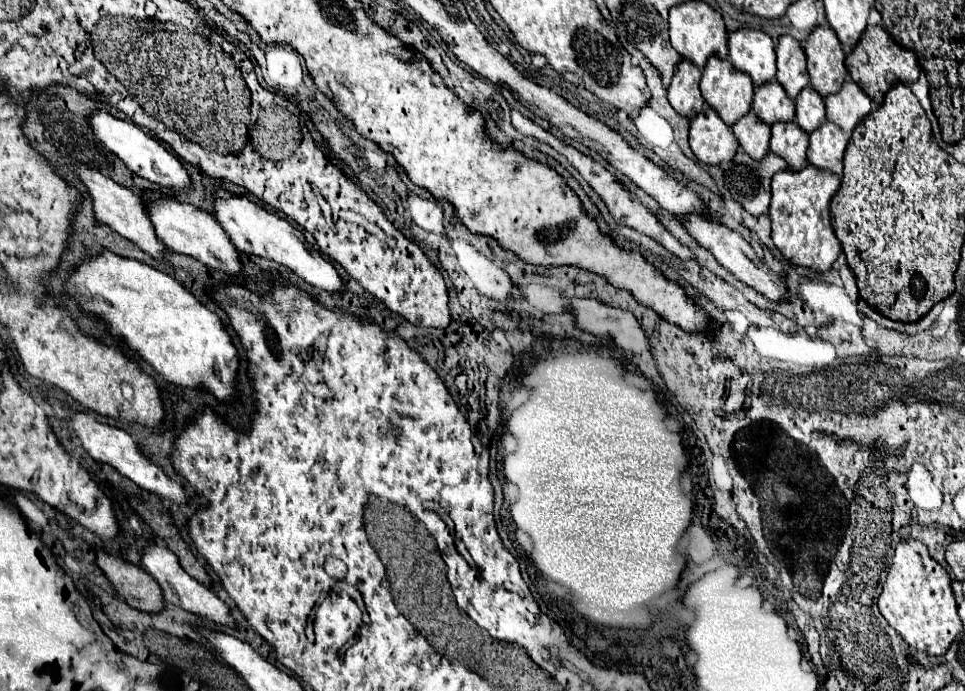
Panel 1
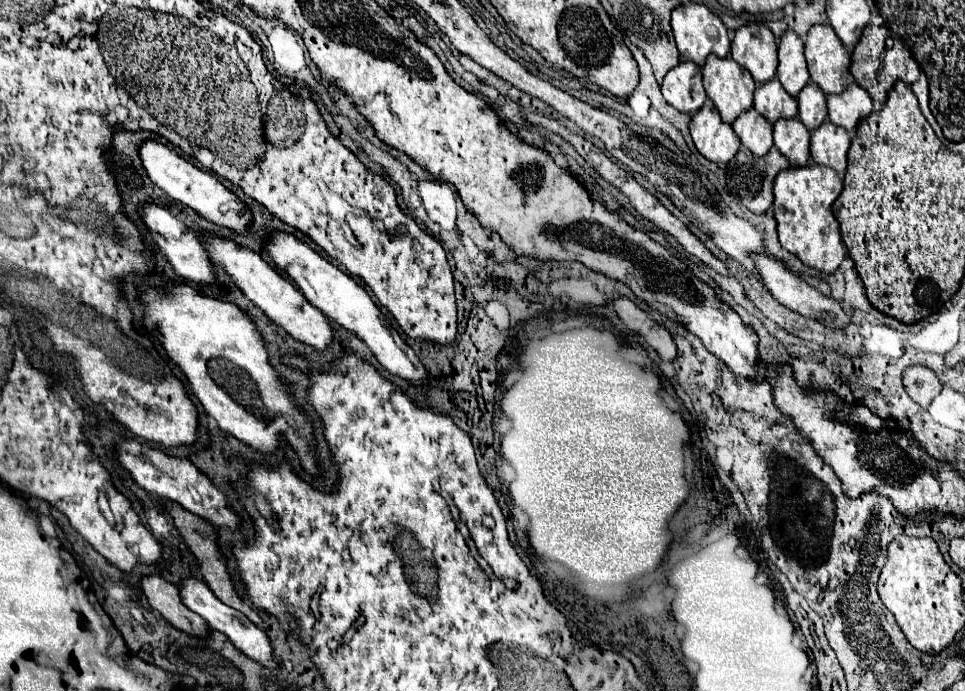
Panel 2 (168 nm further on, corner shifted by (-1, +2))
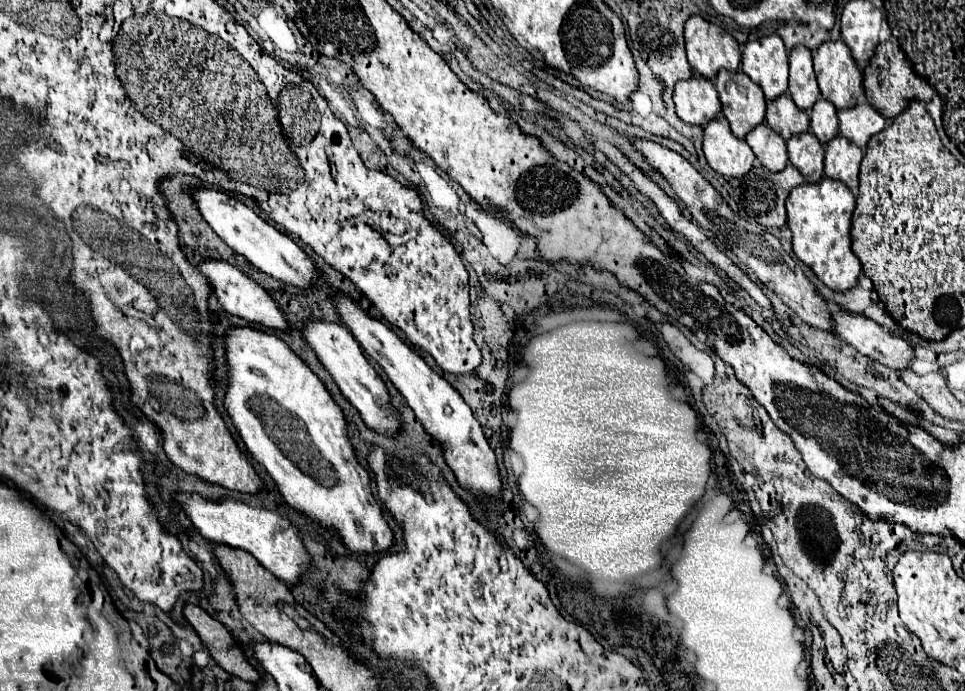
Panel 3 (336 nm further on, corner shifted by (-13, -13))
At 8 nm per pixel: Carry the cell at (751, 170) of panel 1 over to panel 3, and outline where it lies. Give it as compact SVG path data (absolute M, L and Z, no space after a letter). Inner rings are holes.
M758 159L754 161L754 167L742 177L742 199L740 199L740 205L742 209L762 227L766 229L774 229L774 227L784 227L786 225L786 207L784 207L784 201L788 197L788 193L802 185L804 183L804 177L800 175L800 171L796 167L792 167L790 163L786 165L784 171L778 171L778 173L772 173L768 171Z

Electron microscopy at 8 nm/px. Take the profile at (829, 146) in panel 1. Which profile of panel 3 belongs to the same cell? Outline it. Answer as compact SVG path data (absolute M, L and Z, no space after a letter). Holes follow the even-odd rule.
M836 135L826 145L826 157L824 157L824 173L830 179L838 179L846 183L854 195L858 193L858 169L862 161L862 151L856 147L850 139L844 139L842 135Z

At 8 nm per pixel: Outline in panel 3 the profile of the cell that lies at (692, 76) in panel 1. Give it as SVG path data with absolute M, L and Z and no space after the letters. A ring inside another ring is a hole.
M694 75L686 81L678 81L672 93L676 115L690 125L704 127L720 113L720 99L712 81Z

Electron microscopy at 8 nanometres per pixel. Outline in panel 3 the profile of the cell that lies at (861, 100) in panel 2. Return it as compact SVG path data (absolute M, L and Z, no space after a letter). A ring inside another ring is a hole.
M862 103L852 109L840 109L838 119L840 119L840 133L852 139L862 151L866 149L870 137L886 127L886 119L870 103Z

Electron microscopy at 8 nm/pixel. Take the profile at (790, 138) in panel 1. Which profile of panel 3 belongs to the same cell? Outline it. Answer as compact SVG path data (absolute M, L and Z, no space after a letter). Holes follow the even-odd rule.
M810 131L792 135L788 141L788 157L790 163L804 175L808 183L816 183L824 175L824 149L816 135Z

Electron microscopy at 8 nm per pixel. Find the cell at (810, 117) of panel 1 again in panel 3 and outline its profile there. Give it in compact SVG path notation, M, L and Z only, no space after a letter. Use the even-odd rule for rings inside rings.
M820 99L812 107L810 121L810 131L820 139L822 145L826 145L830 139L838 135L838 109L826 99Z

